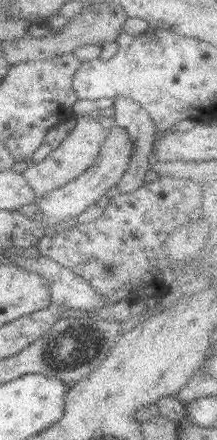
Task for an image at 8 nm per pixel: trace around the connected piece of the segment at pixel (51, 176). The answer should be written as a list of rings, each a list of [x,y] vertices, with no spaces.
[[[77,116],[76,119],[74,129],[60,146],[41,163],[34,163],[23,172],[28,184],[34,189],[37,200],[45,197],[54,189],[68,184],[76,176],[80,176],[84,170],[95,164],[96,158],[100,155],[101,147],[108,138],[110,130],[104,128],[100,122],[96,122],[93,116]]]

